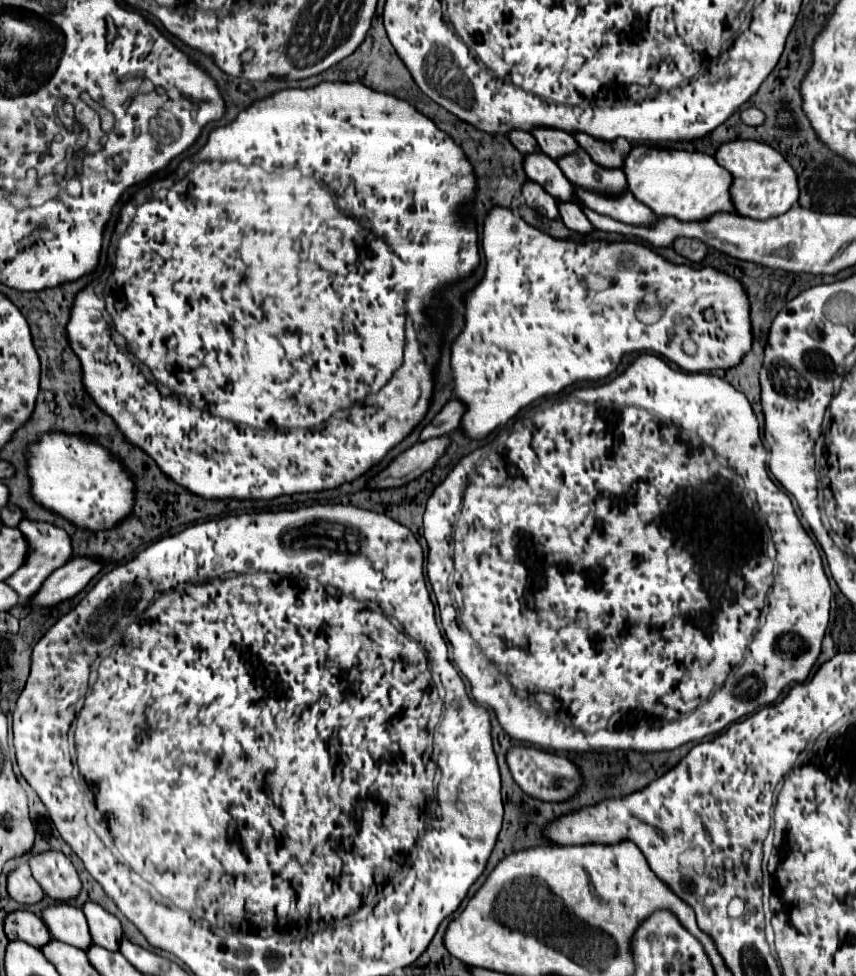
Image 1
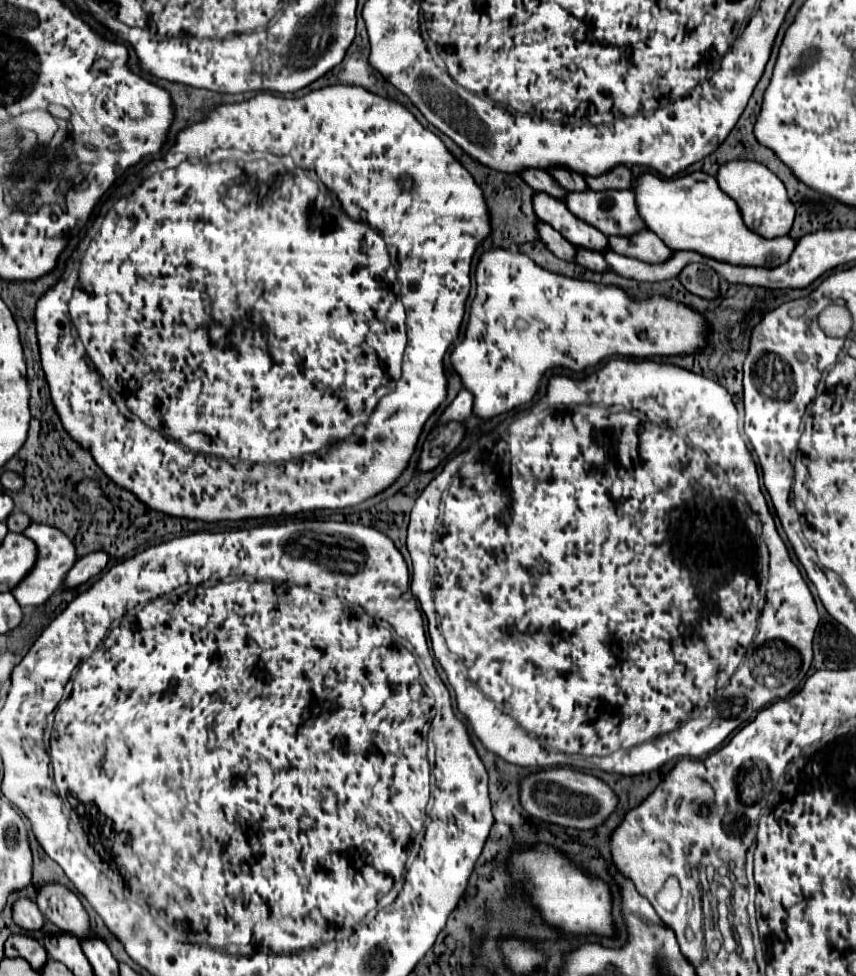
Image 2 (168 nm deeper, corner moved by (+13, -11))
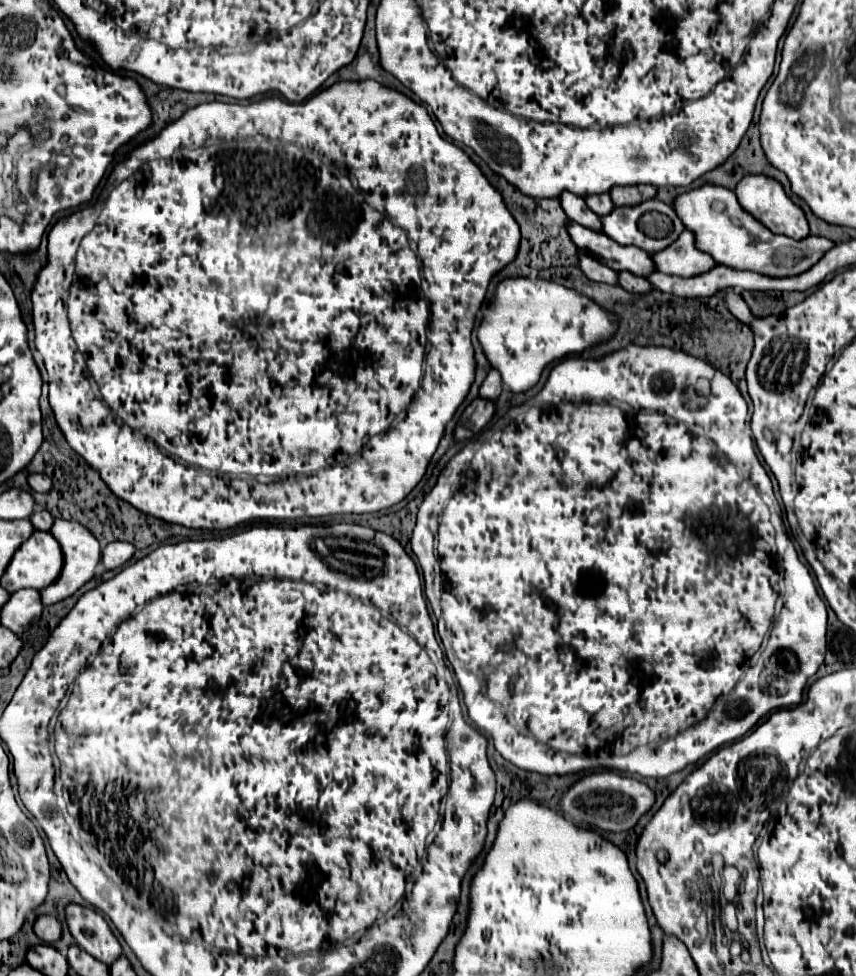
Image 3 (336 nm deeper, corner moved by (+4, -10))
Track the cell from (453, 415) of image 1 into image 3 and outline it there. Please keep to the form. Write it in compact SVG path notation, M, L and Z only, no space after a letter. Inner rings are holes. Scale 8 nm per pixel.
M490 370L490 374L486 376L482 388L480 388L480 396L484 398L492 398L496 400L502 392L502 378L500 378L500 372L498 370Z

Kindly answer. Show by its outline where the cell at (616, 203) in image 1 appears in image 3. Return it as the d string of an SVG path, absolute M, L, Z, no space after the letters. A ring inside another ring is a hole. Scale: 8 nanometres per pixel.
M684 230L682 238L678 238L674 246L668 246L666 250L662 250L662 254L652 258L658 266L658 272L682 278L700 276L718 266L718 262L710 254L696 248L696 238L690 230Z

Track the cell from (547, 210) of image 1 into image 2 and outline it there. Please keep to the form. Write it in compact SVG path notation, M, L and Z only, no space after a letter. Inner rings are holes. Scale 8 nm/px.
M537 221L537 233L539 233L539 239L553 251L553 255L565 261L573 261L573 245L553 227L549 227L549 223Z

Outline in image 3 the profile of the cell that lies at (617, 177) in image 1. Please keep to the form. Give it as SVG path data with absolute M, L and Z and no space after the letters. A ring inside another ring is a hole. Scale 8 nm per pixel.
M650 200L650 202L642 202L642 206L624 206L624 208L616 208L612 210L612 214L608 214L606 218L602 218L602 226L606 236L610 236L612 240L616 240L622 246L638 246L650 254L656 254L664 248L668 248L672 242L678 240L678 236L682 234L684 226L680 222L680 218L676 216L674 208L660 202L660 200Z

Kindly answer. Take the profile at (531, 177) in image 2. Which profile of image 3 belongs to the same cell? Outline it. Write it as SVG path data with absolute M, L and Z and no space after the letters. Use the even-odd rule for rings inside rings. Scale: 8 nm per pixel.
M562 194L560 204L564 208L564 212L568 214L568 218L580 226L588 226L590 230L598 230L602 232L602 222L600 216L590 212L590 208L586 206L586 202L574 194Z

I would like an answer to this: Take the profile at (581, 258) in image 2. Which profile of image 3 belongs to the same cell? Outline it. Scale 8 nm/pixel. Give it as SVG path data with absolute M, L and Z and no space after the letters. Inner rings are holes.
M620 272L620 286L634 294L648 294L654 290L654 286L646 278L638 278L634 274L622 274L622 272Z

